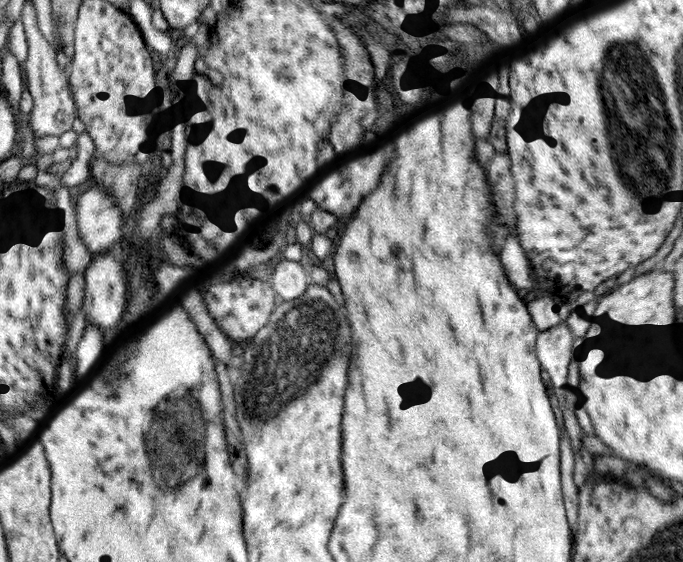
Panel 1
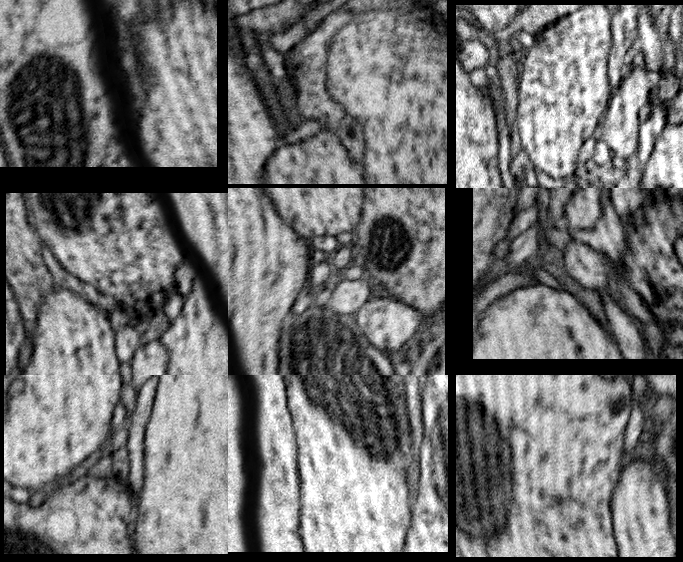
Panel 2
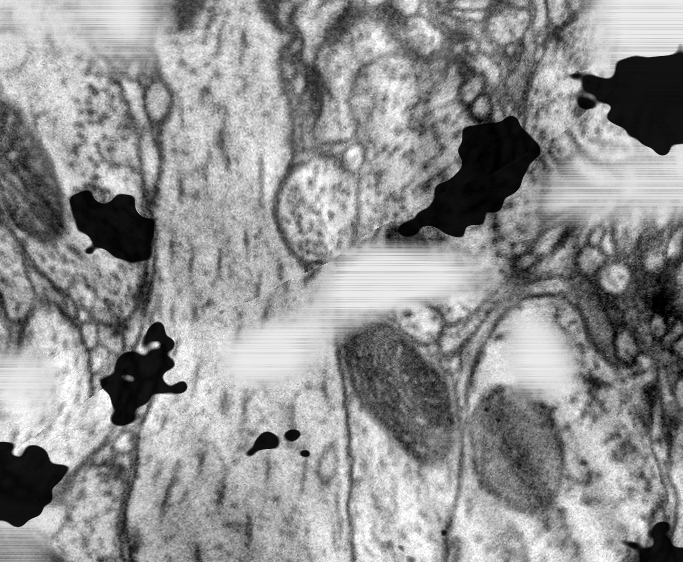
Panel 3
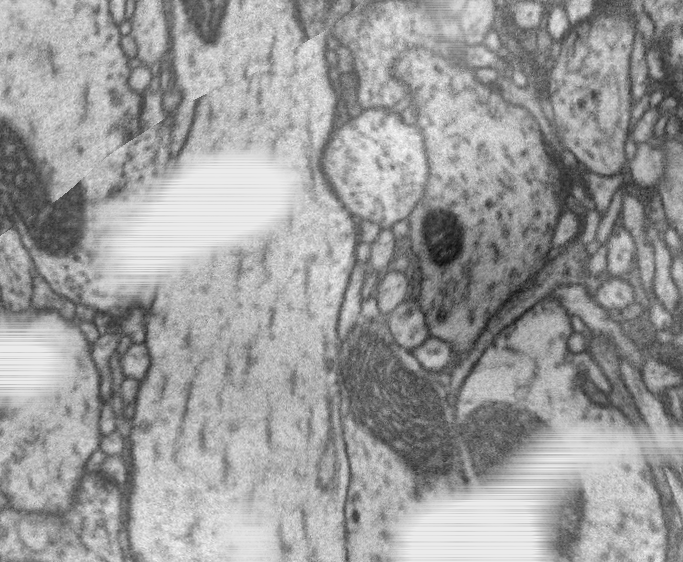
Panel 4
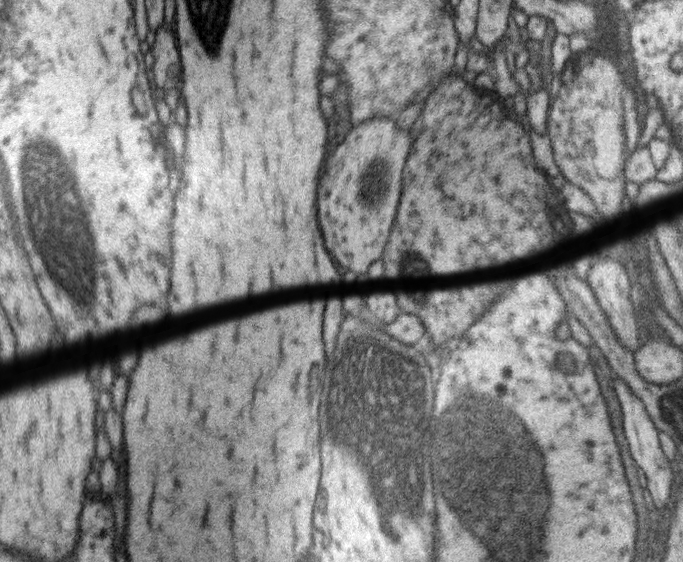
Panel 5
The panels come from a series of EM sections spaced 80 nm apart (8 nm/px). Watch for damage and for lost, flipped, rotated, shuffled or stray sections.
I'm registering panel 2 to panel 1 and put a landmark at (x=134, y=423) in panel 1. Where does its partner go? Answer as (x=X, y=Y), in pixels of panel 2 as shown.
(x=516, y=440)

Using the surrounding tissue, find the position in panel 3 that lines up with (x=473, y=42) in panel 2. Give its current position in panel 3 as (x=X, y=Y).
(x=482, y=69)

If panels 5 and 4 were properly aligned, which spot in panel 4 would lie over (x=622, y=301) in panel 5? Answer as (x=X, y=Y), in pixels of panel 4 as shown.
(x=633, y=315)

